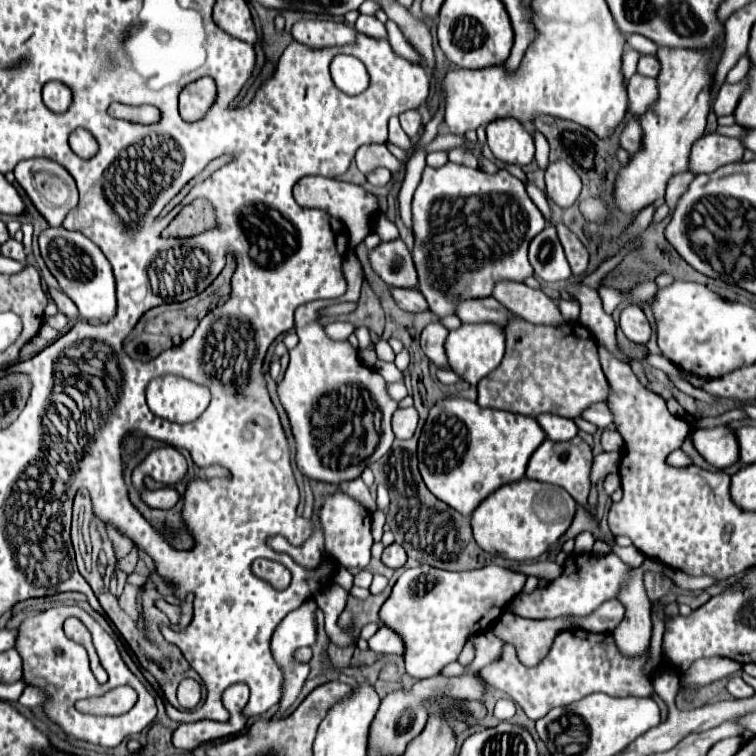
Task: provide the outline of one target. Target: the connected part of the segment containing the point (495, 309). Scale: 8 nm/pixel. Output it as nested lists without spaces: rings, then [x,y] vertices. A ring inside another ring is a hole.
[[[489,296],[489,298],[467,298],[467,300],[457,304],[455,314],[459,316],[461,322],[471,322],[471,324],[495,322],[499,326],[505,326],[507,318],[511,316],[511,312],[505,306],[501,306],[493,296]]]

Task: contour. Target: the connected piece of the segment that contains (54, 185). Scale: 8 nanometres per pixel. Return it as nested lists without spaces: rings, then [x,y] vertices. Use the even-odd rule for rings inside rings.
[[[29,158],[29,160],[21,160],[13,172],[21,188],[27,192],[27,196],[35,204],[35,208],[45,216],[45,220],[51,226],[61,226],[63,218],[79,202],[79,192],[77,192],[77,184],[73,182],[73,176],[59,162],[53,162],[49,158]],[[39,172],[43,172],[45,176],[37,176]]]

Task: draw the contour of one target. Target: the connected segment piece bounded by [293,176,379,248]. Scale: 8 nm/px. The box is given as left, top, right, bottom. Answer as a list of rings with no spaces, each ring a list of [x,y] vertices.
[[[307,176],[303,178],[295,188],[293,188],[295,200],[305,206],[305,208],[321,208],[329,212],[333,218],[341,220],[347,230],[349,230],[349,242],[355,248],[371,230],[371,216],[379,210],[377,198],[369,192],[365,192],[361,186],[349,184],[349,182],[339,182],[331,178],[319,178],[319,176]]]

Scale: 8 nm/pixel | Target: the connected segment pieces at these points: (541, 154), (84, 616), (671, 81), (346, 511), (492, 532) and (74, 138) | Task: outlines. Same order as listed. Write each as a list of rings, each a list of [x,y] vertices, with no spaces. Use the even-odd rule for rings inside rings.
[[[537,132],[535,136],[535,146],[537,146],[537,152],[535,152],[535,160],[537,160],[537,164],[539,164],[539,168],[547,168],[547,158],[549,158],[549,142],[545,140],[545,136],[541,134],[541,132]]]
[[[57,606],[57,608],[49,608],[45,612],[41,612],[35,618],[29,618],[21,624],[21,634],[17,638],[17,646],[15,646],[23,658],[23,680],[31,686],[41,686],[47,694],[49,694],[49,704],[45,706],[47,716],[57,722],[67,734],[71,734],[73,738],[91,742],[91,744],[99,744],[105,748],[115,748],[117,744],[121,744],[121,740],[129,734],[137,734],[141,732],[145,726],[149,726],[153,722],[153,696],[147,692],[147,688],[137,680],[137,676],[127,668],[127,664],[123,662],[115,640],[83,610],[77,606]],[[69,616],[77,616],[91,632],[93,636],[93,644],[95,650],[99,654],[101,666],[109,672],[109,682],[107,684],[99,684],[93,676],[93,672],[89,670],[89,660],[87,660],[87,652],[83,646],[79,646],[77,642],[69,640],[63,632],[63,622]],[[117,686],[131,686],[137,694],[139,700],[137,704],[121,716],[91,716],[91,714],[83,714],[79,710],[75,710],[75,702],[81,698],[93,698],[93,696],[103,696],[105,692],[117,688]]]
[[[657,50],[661,72],[657,76],[659,96],[649,110],[639,118],[643,130],[641,150],[631,154],[629,162],[619,170],[615,178],[613,200],[615,206],[627,214],[637,216],[643,208],[665,196],[665,188],[671,176],[689,170],[689,154],[693,144],[705,134],[705,118],[711,106],[711,82],[709,54],[697,50]]]
[[[339,490],[325,498],[325,502],[317,510],[317,518],[325,534],[325,550],[335,550],[335,562],[347,568],[367,568],[373,546],[371,512],[365,506],[361,506],[361,502],[349,498],[349,494]]]
[[[521,478],[495,490],[471,518],[471,528],[477,544],[489,552],[509,560],[537,560],[545,554],[571,526],[577,512],[577,502],[563,488]]]
[[[77,128],[71,136],[69,136],[69,146],[71,150],[81,156],[81,158],[93,158],[97,152],[99,152],[99,144],[97,140],[93,138],[91,132],[83,130],[83,128]]]

